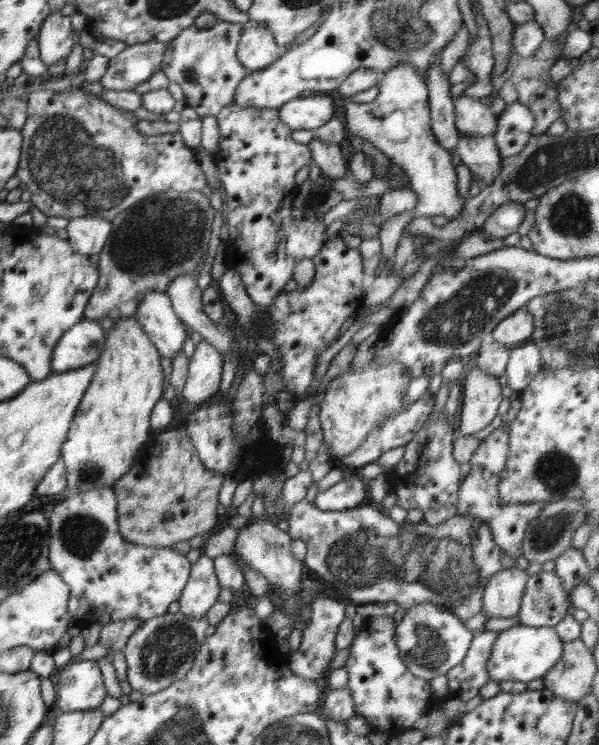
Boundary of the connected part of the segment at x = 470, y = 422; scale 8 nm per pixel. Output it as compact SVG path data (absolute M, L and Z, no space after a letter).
M476 367L469 370L462 390L462 412L456 435L476 436L492 423L503 396L498 378Z

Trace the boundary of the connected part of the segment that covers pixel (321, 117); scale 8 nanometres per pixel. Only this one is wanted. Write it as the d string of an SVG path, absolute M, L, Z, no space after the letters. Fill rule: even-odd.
M313 94L306 98L297 97L279 108L280 120L290 131L314 130L332 119L334 106L326 94Z

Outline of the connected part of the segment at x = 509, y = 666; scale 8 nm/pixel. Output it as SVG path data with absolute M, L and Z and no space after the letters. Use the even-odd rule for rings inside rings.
M514 625L498 633L492 653L486 661L486 670L494 682L520 681L529 683L543 677L562 656L563 640L554 627Z

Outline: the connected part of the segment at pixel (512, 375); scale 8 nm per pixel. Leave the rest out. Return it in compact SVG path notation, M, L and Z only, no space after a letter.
M534 343L511 349L505 375L507 385L513 391L521 391L526 388L534 375L541 371L544 363L540 350L541 346L536 346Z

